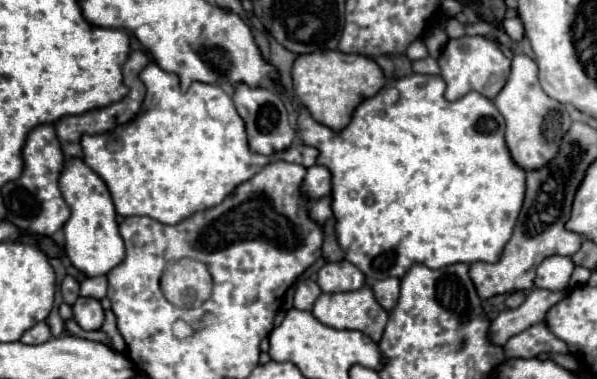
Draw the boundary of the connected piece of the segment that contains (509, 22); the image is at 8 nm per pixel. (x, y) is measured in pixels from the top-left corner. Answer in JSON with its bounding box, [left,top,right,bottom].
[504,18,524,42]

